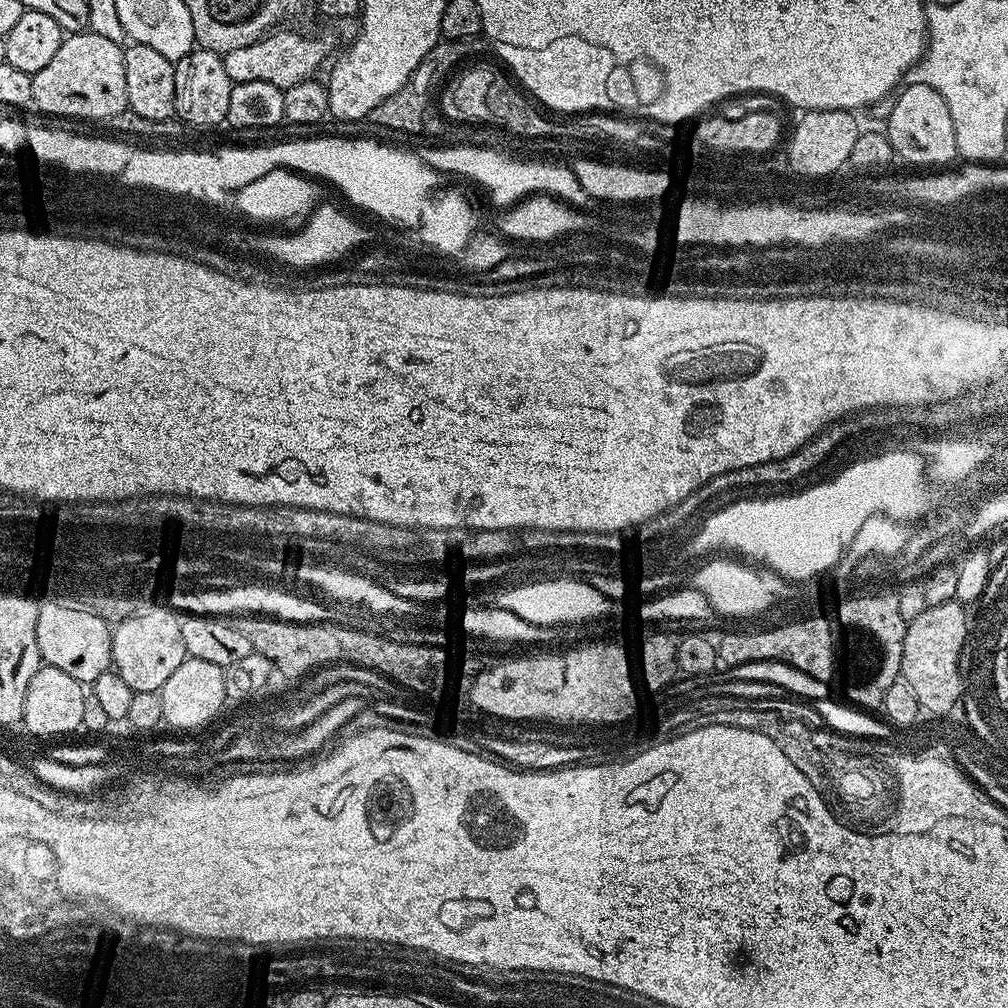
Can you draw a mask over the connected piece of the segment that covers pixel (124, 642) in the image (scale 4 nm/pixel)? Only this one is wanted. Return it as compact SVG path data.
M159 607L148 608L145 612L136 610L112 628L112 668L133 693L159 693L166 678L170 678L188 656L186 645L182 643L180 616L170 607Z

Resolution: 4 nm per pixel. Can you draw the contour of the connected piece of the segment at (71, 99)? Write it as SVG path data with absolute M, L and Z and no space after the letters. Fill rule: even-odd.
M100 32L65 35L62 46L42 70L31 73L31 103L48 116L77 116L80 120L109 120L128 108L124 48Z

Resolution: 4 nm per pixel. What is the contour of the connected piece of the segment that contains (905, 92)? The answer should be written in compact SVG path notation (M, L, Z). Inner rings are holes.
M908 82L895 93L894 99L892 108L890 104L886 112L886 135L901 161L904 159L908 164L948 164L957 159L954 118L950 118L946 98L942 98L934 86Z

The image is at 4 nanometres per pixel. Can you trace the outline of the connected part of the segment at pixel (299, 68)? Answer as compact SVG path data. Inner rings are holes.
M278 28L242 50L223 53L226 72L233 84L264 81L286 91L294 84L311 79L318 66L332 50L332 40L328 36L308 36L287 28Z

